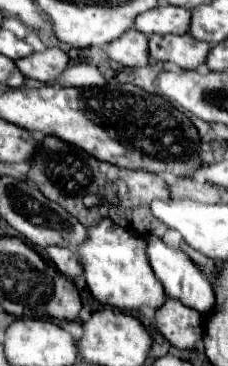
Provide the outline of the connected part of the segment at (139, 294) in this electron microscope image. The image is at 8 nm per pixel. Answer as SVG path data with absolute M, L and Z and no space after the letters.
M103 218L97 226L91 226L87 240L77 246L91 294L103 304L111 304L129 312L135 312L141 306L149 306L153 310L157 310L157 306L163 306L167 296L161 282L155 278L151 264L147 262L145 248L145 236L137 234L131 228L121 228L109 218Z

